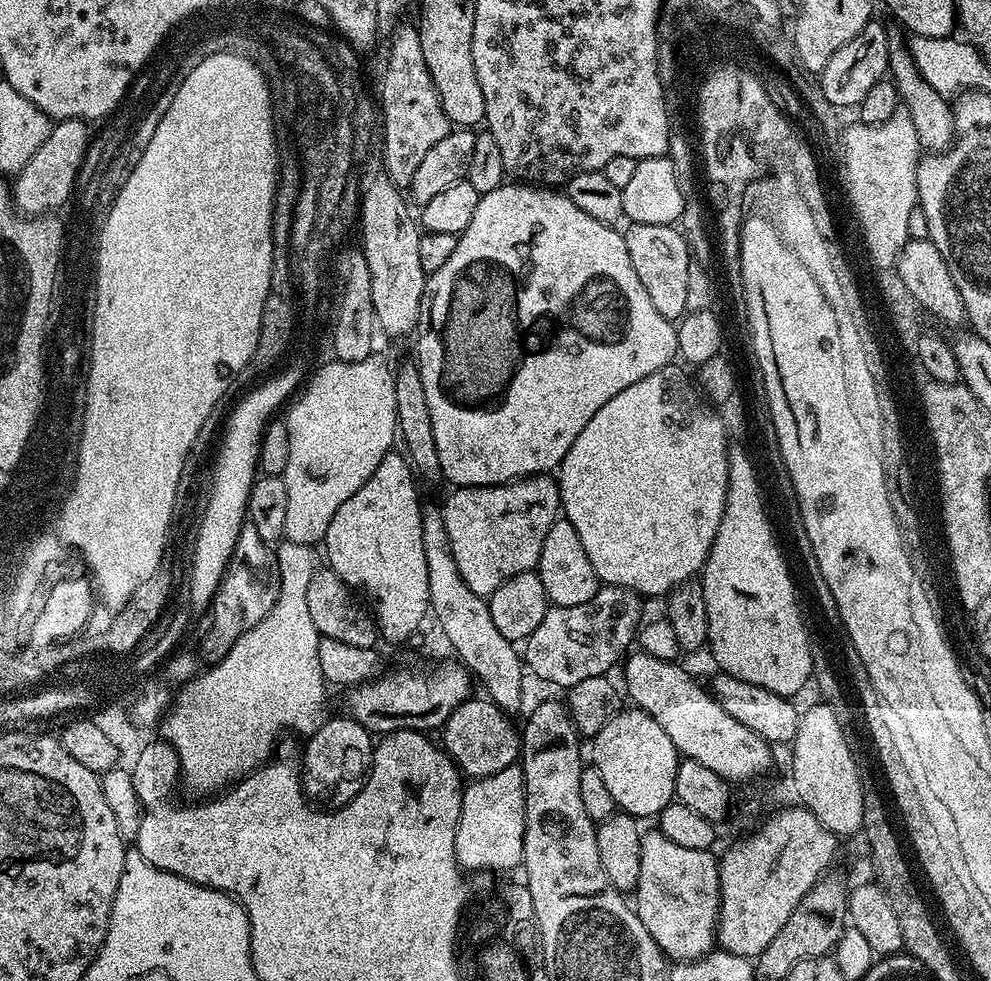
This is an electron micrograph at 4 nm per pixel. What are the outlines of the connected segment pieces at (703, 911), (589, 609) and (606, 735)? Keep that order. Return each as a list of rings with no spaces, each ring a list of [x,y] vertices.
[[[658,830],[642,835],[642,866],[634,889],[634,907],[642,926],[650,930],[650,938],[672,962],[703,960],[717,947],[716,921],[720,919],[720,865],[709,850],[690,850],[678,846]]]
[[[602,586],[582,606],[549,607],[546,618],[538,622],[538,630],[523,641],[522,660],[527,671],[548,684],[557,684],[561,690],[573,688],[586,678],[608,676],[637,639],[642,624],[640,604],[641,597],[629,588]]]
[[[635,706],[622,710],[597,736],[591,737],[591,763],[602,774],[606,781],[606,790],[610,790],[610,798],[614,798],[617,809],[629,812],[637,818],[644,816],[659,817],[660,812],[668,804],[673,803],[676,791],[674,778],[678,774],[678,766],[682,759],[674,742],[666,735],[666,730]]]

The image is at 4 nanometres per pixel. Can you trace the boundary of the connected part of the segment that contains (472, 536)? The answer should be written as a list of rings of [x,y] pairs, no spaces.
[[[548,474],[494,486],[457,487],[442,507],[458,572],[470,590],[485,598],[510,577],[537,567],[546,530],[562,512],[560,485]]]

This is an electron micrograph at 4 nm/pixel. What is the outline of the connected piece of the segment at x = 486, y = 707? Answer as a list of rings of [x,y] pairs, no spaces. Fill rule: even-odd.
[[[469,698],[461,702],[445,722],[442,747],[451,756],[465,777],[481,780],[484,776],[498,774],[520,760],[521,729],[512,725],[513,717],[487,698]]]

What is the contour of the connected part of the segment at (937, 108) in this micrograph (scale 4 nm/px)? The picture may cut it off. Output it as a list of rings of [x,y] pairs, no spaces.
[[[900,30],[888,32],[888,70],[894,87],[900,95],[900,103],[910,114],[910,122],[914,122],[914,130],[920,139],[921,149],[929,153],[945,152],[952,147],[954,139],[954,120],[952,118],[952,104],[941,94],[936,92],[934,86],[918,70],[918,66],[912,57],[912,51],[908,48],[905,33]]]

